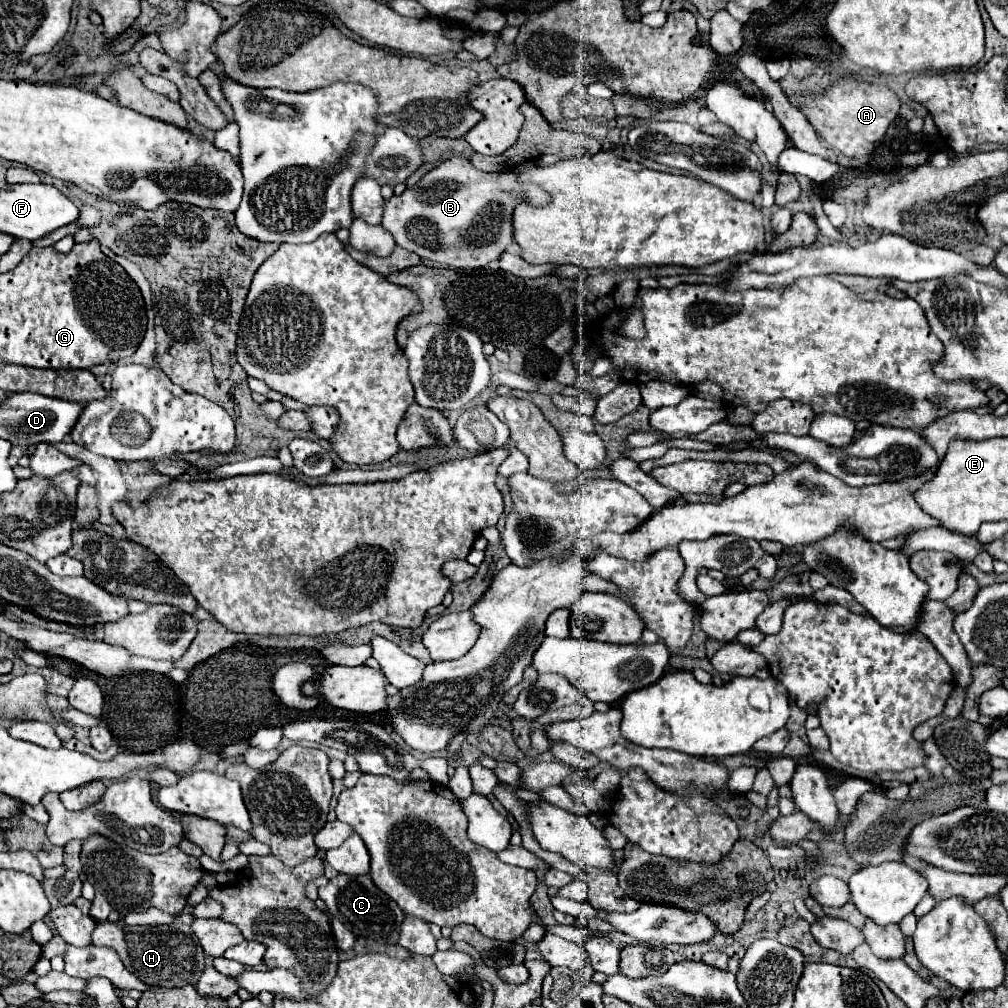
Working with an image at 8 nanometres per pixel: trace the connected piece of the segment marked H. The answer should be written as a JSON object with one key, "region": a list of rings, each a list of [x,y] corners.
{"region":[[[191,913],[175,915],[175,921],[169,925],[151,925],[151,927],[137,925],[129,927],[129,931],[123,921],[117,923],[97,921],[91,943],[115,949],[123,965],[147,985],[159,985],[159,987],[197,985],[197,979],[201,977],[201,971],[205,967],[205,955],[195,933],[191,931],[191,923],[193,923]]]}

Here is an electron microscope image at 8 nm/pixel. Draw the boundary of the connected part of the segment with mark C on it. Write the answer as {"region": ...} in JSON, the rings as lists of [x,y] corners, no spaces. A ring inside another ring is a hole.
{"region":[[[335,875],[325,887],[319,887],[319,899],[327,903],[331,915],[335,915],[339,921],[345,921],[355,937],[397,943],[399,925],[403,923],[403,911],[395,901],[391,901],[375,887],[369,875]]]}

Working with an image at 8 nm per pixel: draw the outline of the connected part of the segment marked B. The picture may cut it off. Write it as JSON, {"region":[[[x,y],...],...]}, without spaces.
{"region":[[[453,157],[441,163],[437,169],[429,171],[415,187],[405,189],[403,195],[393,195],[385,203],[381,225],[391,231],[397,245],[417,253],[423,259],[435,261],[443,267],[481,269],[487,263],[499,259],[501,253],[513,243],[513,209],[521,201],[527,201],[533,207],[545,207],[549,205],[551,197],[547,191],[533,183],[521,183],[513,171],[485,173],[473,167],[469,159]]]}

